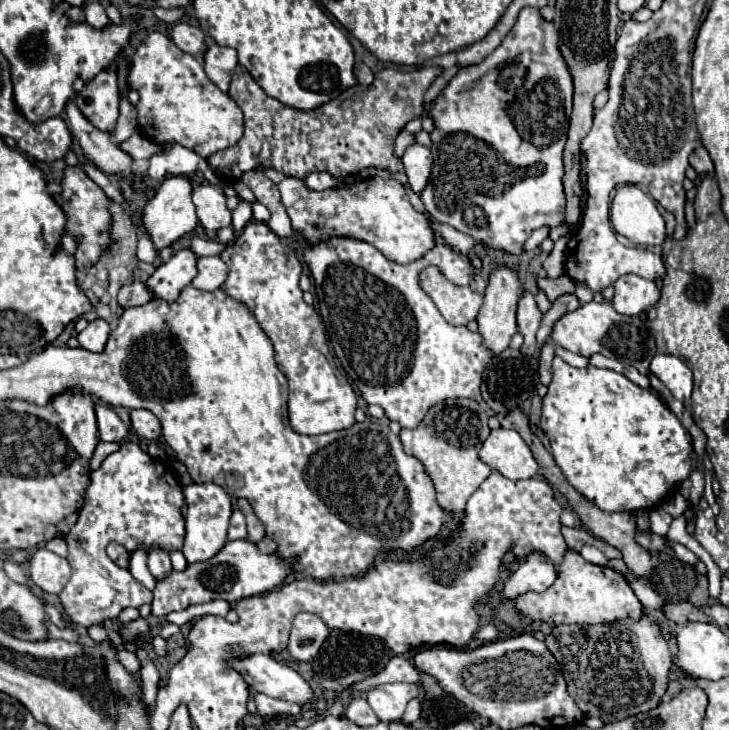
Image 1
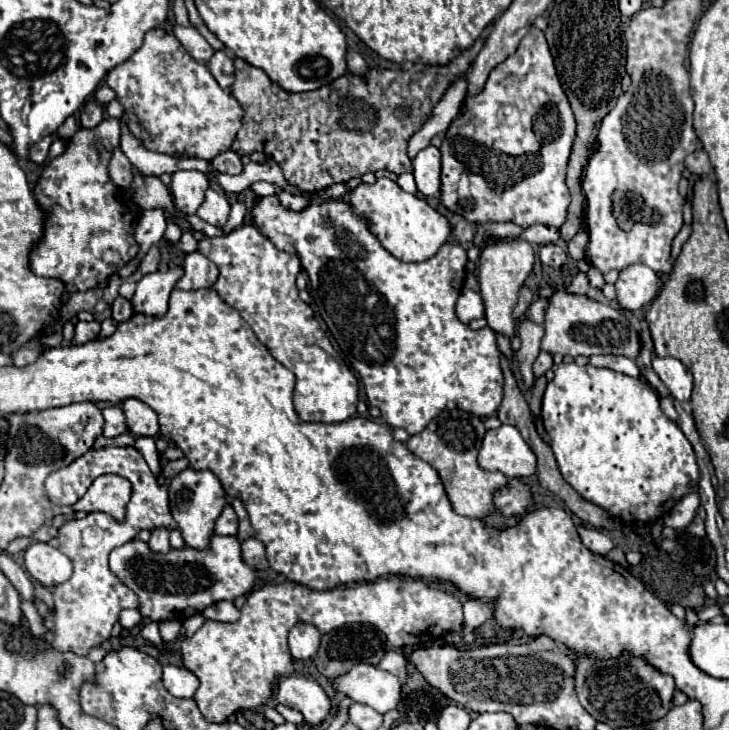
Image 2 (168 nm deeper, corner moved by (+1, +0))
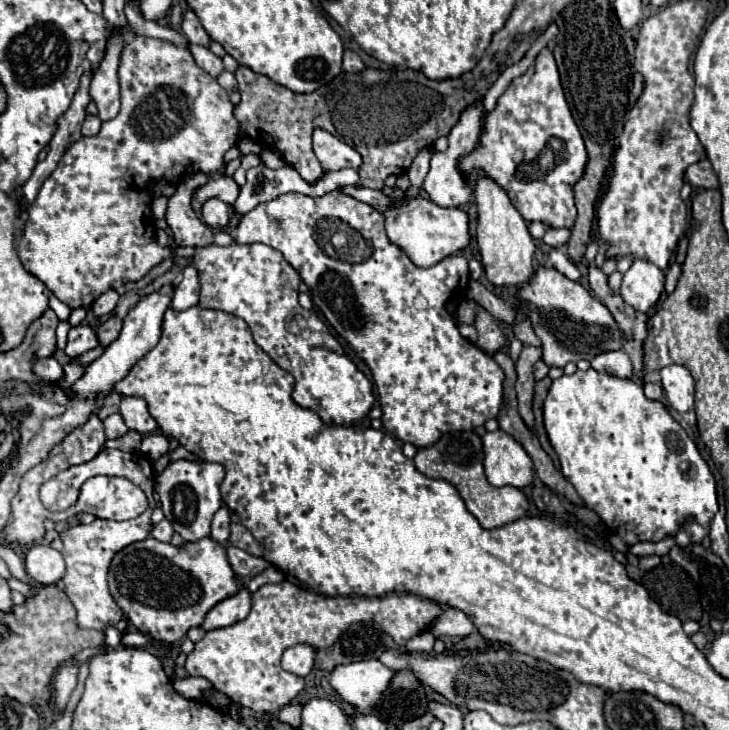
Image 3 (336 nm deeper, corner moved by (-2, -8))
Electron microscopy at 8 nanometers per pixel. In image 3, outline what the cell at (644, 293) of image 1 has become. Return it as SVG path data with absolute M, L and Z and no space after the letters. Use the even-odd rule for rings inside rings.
M634 260L632 266L624 272L620 286L620 296L638 312L648 312L664 292L664 272L648 262Z

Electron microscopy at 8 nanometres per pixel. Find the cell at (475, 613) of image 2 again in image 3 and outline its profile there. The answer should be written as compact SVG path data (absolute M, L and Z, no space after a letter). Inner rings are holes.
M446 608L442 612L442 616L438 616L438 620L434 620L430 630L436 638L440 638L440 636L468 636L474 632L474 624L464 612L456 610L456 608Z

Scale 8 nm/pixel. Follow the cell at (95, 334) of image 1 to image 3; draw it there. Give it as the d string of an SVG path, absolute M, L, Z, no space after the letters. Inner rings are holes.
M80 324L80 326L74 326L70 328L68 332L68 344L64 348L64 352L70 356L70 358L76 358L92 348L98 346L98 338L94 334L94 330L86 324Z

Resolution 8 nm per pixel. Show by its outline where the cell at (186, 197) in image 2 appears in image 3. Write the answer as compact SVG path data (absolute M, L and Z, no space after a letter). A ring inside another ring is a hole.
M220 174L220 176L216 176L216 180L208 180L206 186L202 186L202 188L196 190L192 206L200 214L202 202L206 202L208 198L220 198L226 204L234 204L234 200L238 198L238 194L240 194L240 186L236 184L236 180L232 176Z

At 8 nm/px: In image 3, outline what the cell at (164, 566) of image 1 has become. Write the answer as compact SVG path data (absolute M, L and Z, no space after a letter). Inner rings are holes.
M162 520L162 522L154 524L154 528L152 528L152 536L160 542L170 542L172 534L174 534L174 530L172 530L172 524L168 520Z

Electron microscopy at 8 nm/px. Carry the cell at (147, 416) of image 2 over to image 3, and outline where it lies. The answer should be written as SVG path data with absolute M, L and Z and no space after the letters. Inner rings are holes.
M122 396L120 402L120 414L130 430L136 430L140 434L152 434L156 432L156 420L148 412L148 404L142 398L136 396Z

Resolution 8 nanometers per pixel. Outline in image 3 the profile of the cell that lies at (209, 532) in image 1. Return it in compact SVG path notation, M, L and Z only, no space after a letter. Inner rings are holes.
M176 460L170 462L164 472L156 478L156 490L160 496L162 512L166 520L174 526L174 530L186 542L194 542L200 538L210 536L210 524L216 510L222 506L220 496L220 482L224 480L224 468L216 462L190 462L190 460Z

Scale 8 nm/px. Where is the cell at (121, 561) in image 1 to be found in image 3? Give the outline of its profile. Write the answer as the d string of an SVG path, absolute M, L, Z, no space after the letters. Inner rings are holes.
M146 538L134 542L112 558L108 588L128 620L160 642L178 642L186 632L204 622L206 612L220 600L240 590L236 574L228 564L226 548L212 538L172 546Z

